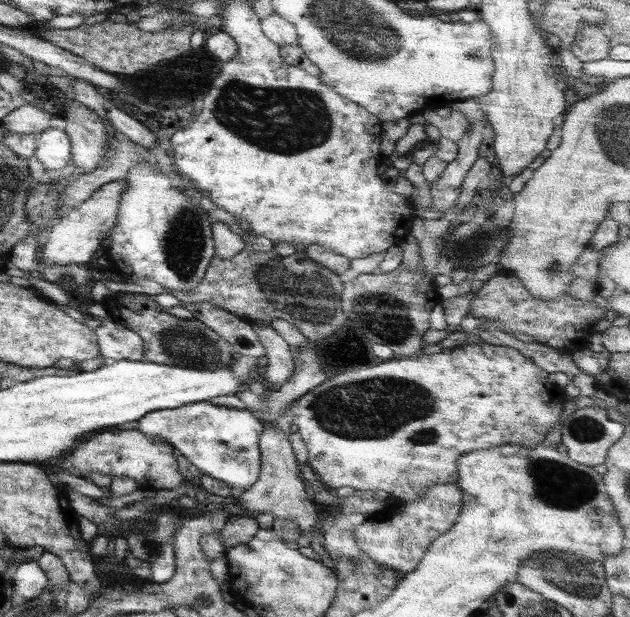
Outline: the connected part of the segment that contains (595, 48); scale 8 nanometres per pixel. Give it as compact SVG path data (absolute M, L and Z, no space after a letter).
M584 24L570 49L581 62L588 63L607 58L613 43L609 35L604 33L601 26Z

